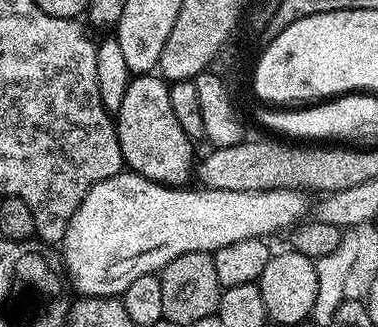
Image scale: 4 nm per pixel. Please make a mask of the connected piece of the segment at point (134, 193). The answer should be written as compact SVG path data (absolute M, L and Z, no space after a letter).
M120 173L118 175L114 175L113 177L109 177L105 181L101 181L97 185L93 185L93 189L89 189L89 193L85 196L85 198L81 201L81 205L77 209L77 213L73 213L73 217L69 221L69 225L65 229L65 237L63 238L63 242L61 244L61 250L63 250L63 263L62 266L65 268L66 278L69 280L70 286L71 283L73 286L79 290L78 294L80 296L85 295L109 295L112 297L122 296L122 293L125 289L129 289L129 284L133 282L136 277L141 277L142 275L153 275L160 271L162 271L163 266L166 265L169 261L173 261L177 257L181 257L185 253L193 253L194 251L210 251L215 252L217 249L221 249L225 245L233 245L233 241L241 241L242 239L257 239L260 237L268 237L267 235L271 235L274 233L278 227L287 227L290 223L298 224L300 219L304 216L303 213L303 199L305 199L304 192L301 191L289 191L287 189L273 189L272 191L230 191L229 189L213 189L212 187L203 187L202 189L198 189L199 191L183 191L187 189L180 189L179 187L169 187L162 183L154 183L152 179L147 179L143 175L137 175L134 173Z

